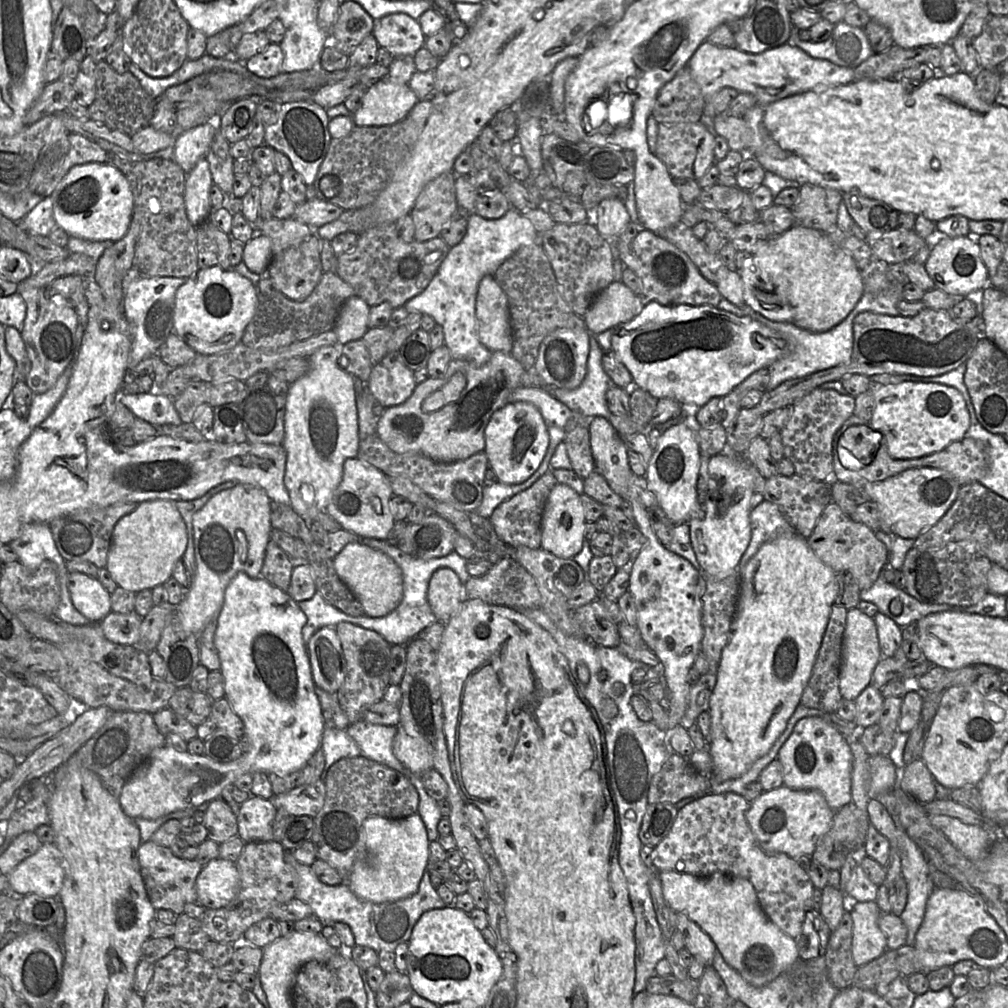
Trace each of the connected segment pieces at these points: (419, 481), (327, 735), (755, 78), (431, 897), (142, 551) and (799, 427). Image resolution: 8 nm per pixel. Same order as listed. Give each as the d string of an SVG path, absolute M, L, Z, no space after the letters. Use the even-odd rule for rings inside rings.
M374 433L365 440L360 440L356 458L372 464L387 477L409 479L435 500L450 504L457 510L468 513L476 510L482 502L484 478L489 466L484 450L464 460L440 462L421 453L396 453Z
M325 728L321 748L325 757L324 770L321 777L323 780L329 768L338 760L361 755L357 742L346 730L337 728Z
M705 40L686 67L701 88L705 99L704 115L711 118L717 113L710 100L722 87L749 92L754 95L757 103L768 103L806 91L825 91L832 86L851 83L854 79L854 68L840 66L826 59L813 58L787 42L760 53L750 53L736 46L718 46Z
M285 851L285 861L297 873L298 883L295 898L308 904L313 915L324 924L346 923L353 932L356 946L366 946L376 952L394 952L400 943L408 942L414 925L424 912L446 906L431 884L428 867L423 874L417 892L412 896L394 902L372 903L357 897L346 882L339 885L326 885L321 882L310 866L295 860L292 851Z
M144 501L117 522L105 568L120 588L138 593L162 586L172 577L173 568L182 559L188 542L186 525L175 502Z
M817 387L792 406L789 421L781 431L784 457L791 461L795 473L817 481L830 481L833 477L833 438L843 423L854 414L855 398L832 389Z

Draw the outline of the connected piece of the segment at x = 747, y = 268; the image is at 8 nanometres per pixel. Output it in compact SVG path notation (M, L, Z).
M795 225L774 236L740 270L746 306L766 318L825 332L843 321L863 294L853 257L816 229Z

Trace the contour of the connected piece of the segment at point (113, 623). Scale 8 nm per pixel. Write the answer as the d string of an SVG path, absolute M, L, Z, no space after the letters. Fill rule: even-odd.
M111 612L99 624L109 641L121 645L134 645L139 640L142 621L143 617L136 612Z

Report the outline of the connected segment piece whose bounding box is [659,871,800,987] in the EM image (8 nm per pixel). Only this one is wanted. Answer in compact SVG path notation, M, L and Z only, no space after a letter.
M674 871L659 872L665 901L675 913L682 913L695 922L713 940L726 963L755 987L764 986L787 971L800 959L795 939L784 933L763 912L752 883L746 878L725 873L708 877Z

